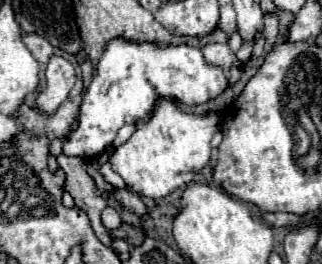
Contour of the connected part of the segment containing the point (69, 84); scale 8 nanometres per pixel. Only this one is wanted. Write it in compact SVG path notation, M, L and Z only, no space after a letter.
M53 54L47 62L45 78L47 78L47 86L43 92L37 92L33 108L43 116L51 116L67 100L67 94L75 84L75 70L69 60Z

